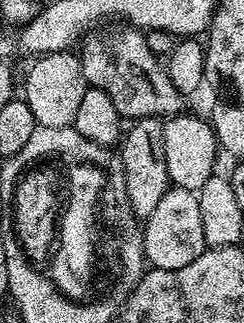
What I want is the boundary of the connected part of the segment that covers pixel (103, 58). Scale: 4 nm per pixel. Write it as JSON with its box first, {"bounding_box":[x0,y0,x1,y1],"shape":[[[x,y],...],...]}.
{"bounding_box":[80,26,184,119],"shape":[[[110,26],[106,30],[103,36],[90,34],[81,41],[80,57],[87,85],[104,90],[121,116],[138,119],[179,115],[184,98],[166,72],[163,61],[148,48],[146,32],[129,26]]]}

